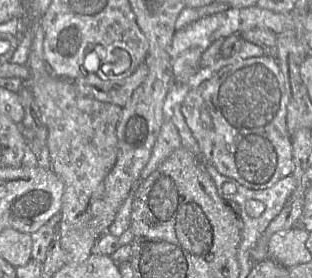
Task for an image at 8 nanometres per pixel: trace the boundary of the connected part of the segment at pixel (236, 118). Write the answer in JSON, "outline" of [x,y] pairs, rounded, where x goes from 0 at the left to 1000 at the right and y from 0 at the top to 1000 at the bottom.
{"outline":[[[843,198],[833,205],[804,205],[779,212],[753,230],[740,230],[705,248],[670,284],[606,327],[590,363],[583,367],[580,396],[603,457],[609,460],[619,489],[635,511],[644,543],[644,576],[654,586],[679,590],[705,626],[753,644],[792,676],[814,683],[840,683],[865,676],[897,644],[933,629],[942,615],[933,486],[920,468],[923,367],[926,342],[917,327],[910,273],[888,216],[859,198]]]}

